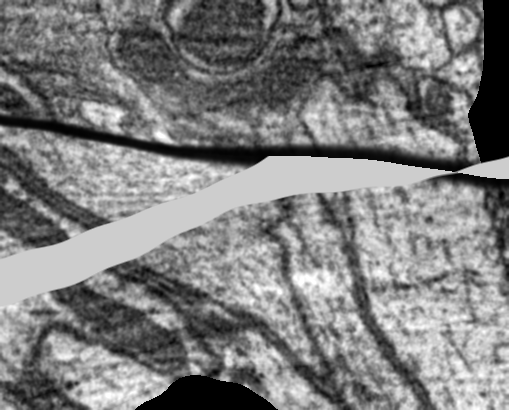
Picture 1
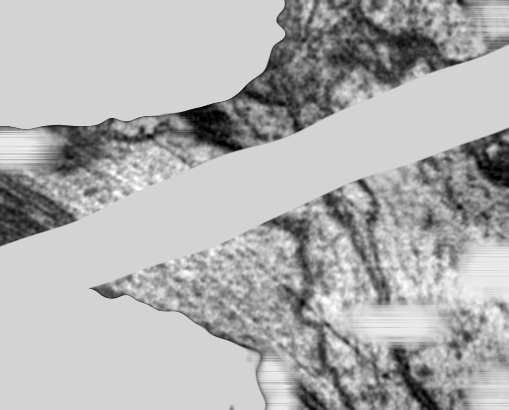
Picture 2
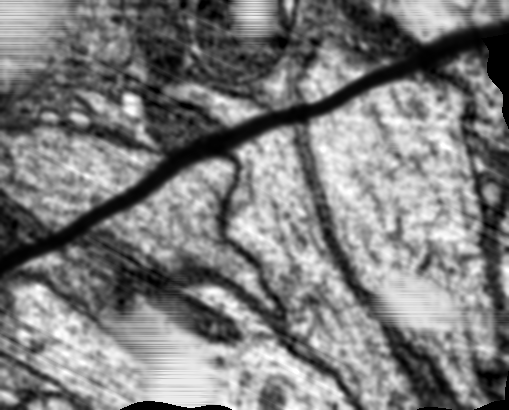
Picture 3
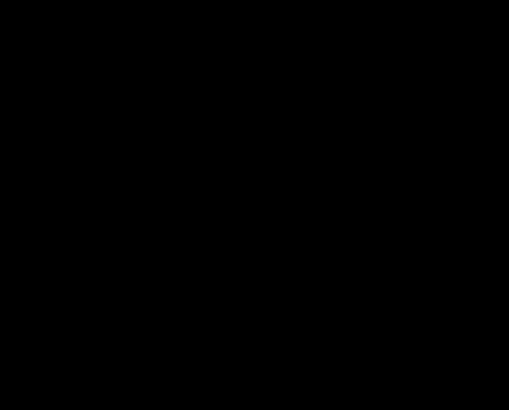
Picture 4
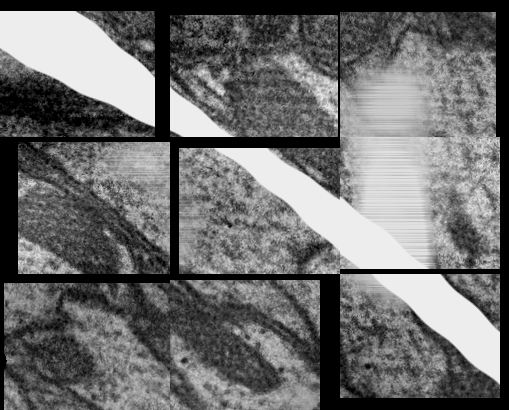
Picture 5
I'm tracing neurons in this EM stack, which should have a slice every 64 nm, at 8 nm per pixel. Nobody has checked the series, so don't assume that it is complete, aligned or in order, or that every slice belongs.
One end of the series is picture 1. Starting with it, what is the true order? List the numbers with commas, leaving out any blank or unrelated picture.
1, 2, 3, 5

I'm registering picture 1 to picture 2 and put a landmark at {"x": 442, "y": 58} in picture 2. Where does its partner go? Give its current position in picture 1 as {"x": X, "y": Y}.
{"x": 404, "y": 59}

